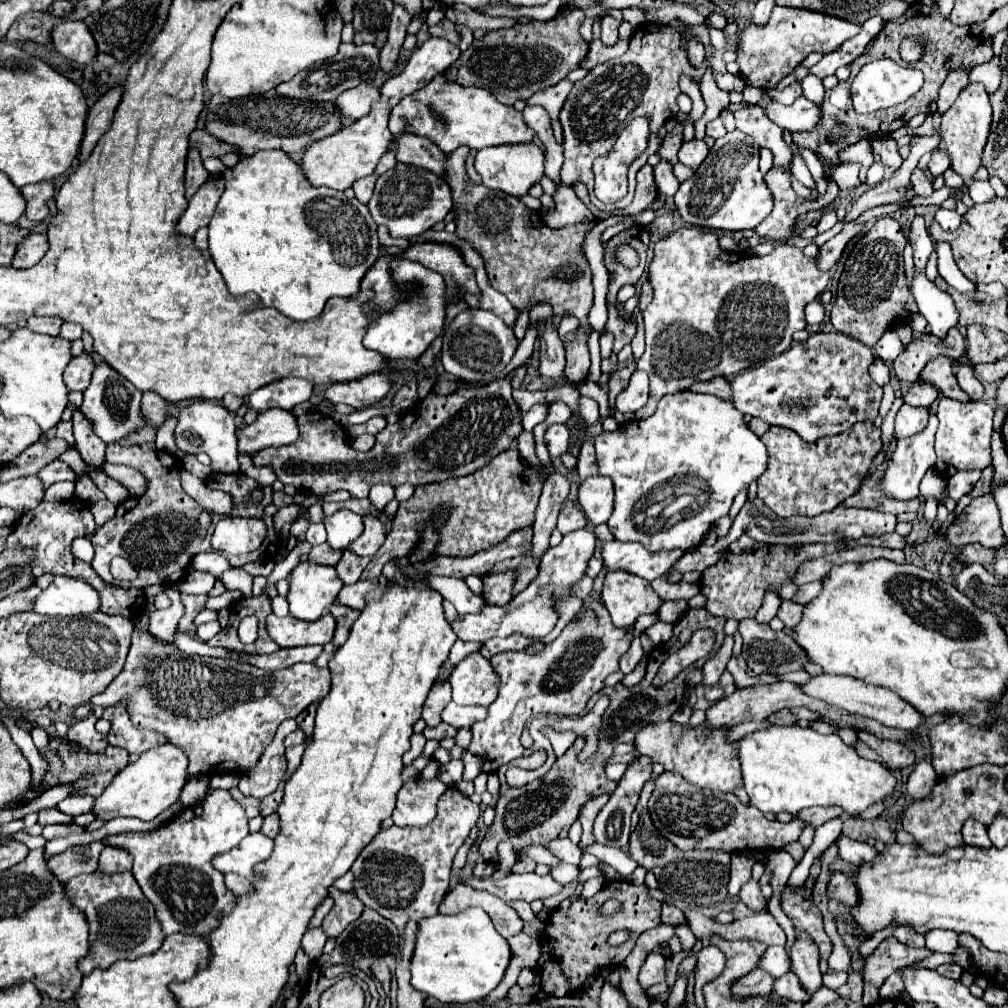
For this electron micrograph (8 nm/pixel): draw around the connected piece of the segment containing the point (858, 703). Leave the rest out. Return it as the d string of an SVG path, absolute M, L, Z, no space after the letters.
M821 674L821 676L815 676L811 678L803 690L807 694L813 694L815 698L821 698L825 700L827 704L831 706L837 706L837 708L843 708L851 714L861 714L865 718L873 718L885 726L891 726L891 728L901 728L901 730L915 730L919 728L921 724L925 724L925 718L923 714L911 706L909 702L905 702L903 698L899 698L893 690L887 690L887 688L877 688L877 686L869 686L869 684L863 684L851 676L833 676L833 674Z

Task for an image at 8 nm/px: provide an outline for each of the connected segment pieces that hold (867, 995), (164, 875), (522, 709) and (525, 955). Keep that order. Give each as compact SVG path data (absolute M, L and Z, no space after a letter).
M895 936L885 938L875 952L867 958L867 966L863 968L863 1004L873 1006L877 1002L877 992L881 984L899 968L907 964L915 964L919 960L929 958L933 952L929 948L913 948L901 944Z
M209 790L203 802L185 808L175 820L163 824L161 828L151 830L151 832L111 834L103 838L103 844L119 846L121 850L133 856L133 876L137 884L141 886L143 894L155 904L155 914L165 930L165 936L173 932L205 936L219 926L219 916L229 914L237 904L237 896L225 886L225 874L215 870L211 860L217 854L223 854L235 848L247 834L249 834L247 816L243 808L231 798L231 794L227 790Z
M605 570L595 578L593 592L583 602L581 612L565 626L555 642L545 646L541 654L501 652L491 658L491 664L501 678L501 688L497 700L489 706L489 716L471 726L473 740L463 754L463 780L475 780L482 772L495 772L501 764L507 764L513 758L529 756L531 750L527 752L519 742L529 718L553 716L559 712L561 716L579 716L585 710L587 700L603 688L603 680L619 670L619 658L629 650L633 630L613 626L599 596L603 574Z
M525 932L509 938L509 944L511 944L511 948L513 948L513 960L511 960L507 978L503 978L503 982L487 996L489 1002L497 1002L499 998L505 998L507 992L509 992L509 988L517 984L519 972L521 972L523 968L535 968L537 962L539 962L539 954L541 954L539 942L533 940L531 936L527 936Z

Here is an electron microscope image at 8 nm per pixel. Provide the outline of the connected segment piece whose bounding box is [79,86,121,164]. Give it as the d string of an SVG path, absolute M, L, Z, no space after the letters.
M115 86L107 94L103 94L99 102L95 102L95 106L89 110L89 116L85 122L85 136L83 136L81 152L79 152L79 164L85 164L85 160L91 156L101 134L109 130L119 102L121 102L121 86Z

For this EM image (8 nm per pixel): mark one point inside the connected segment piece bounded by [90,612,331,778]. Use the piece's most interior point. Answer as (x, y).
(224, 714)

